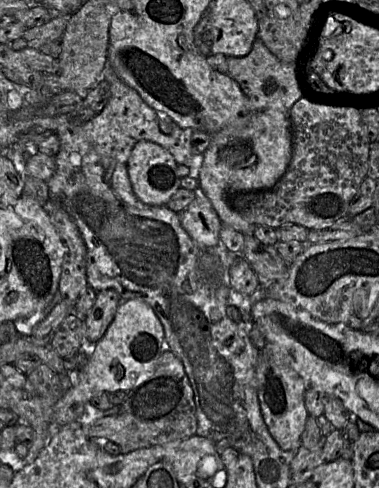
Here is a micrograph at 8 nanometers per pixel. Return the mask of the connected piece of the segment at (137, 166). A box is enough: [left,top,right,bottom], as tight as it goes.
[128,140,180,206]

